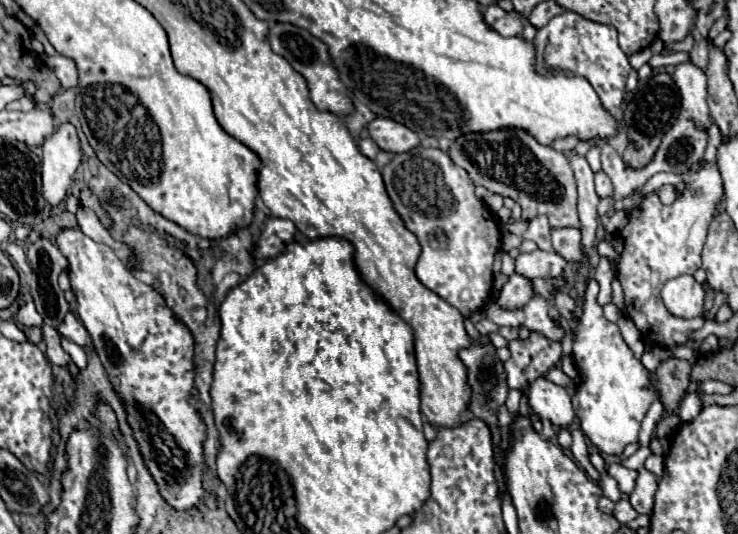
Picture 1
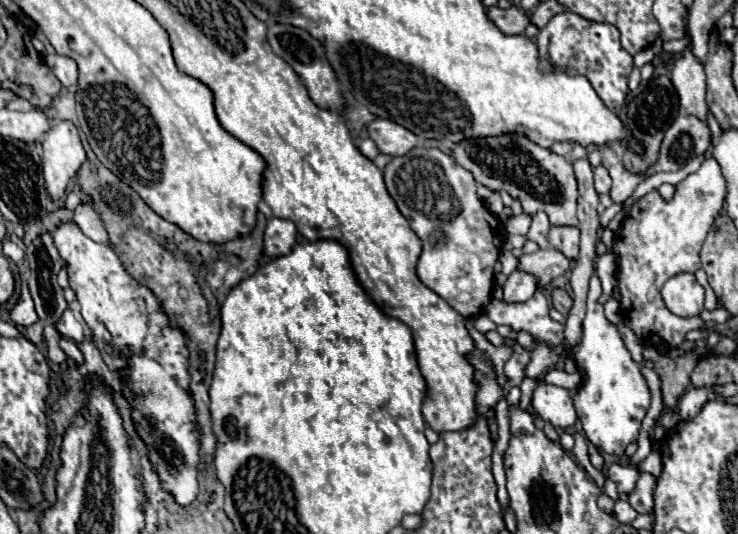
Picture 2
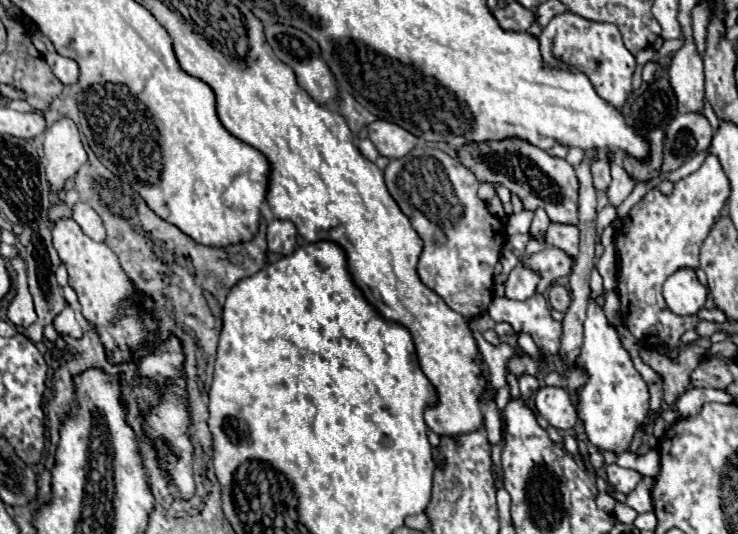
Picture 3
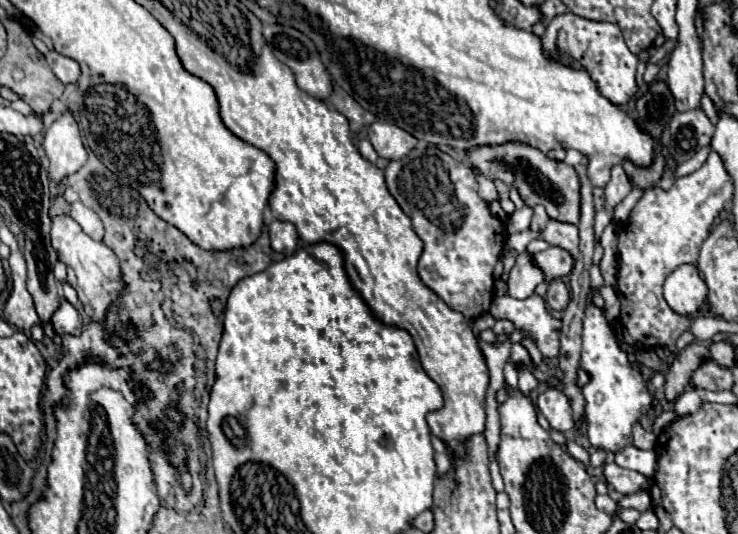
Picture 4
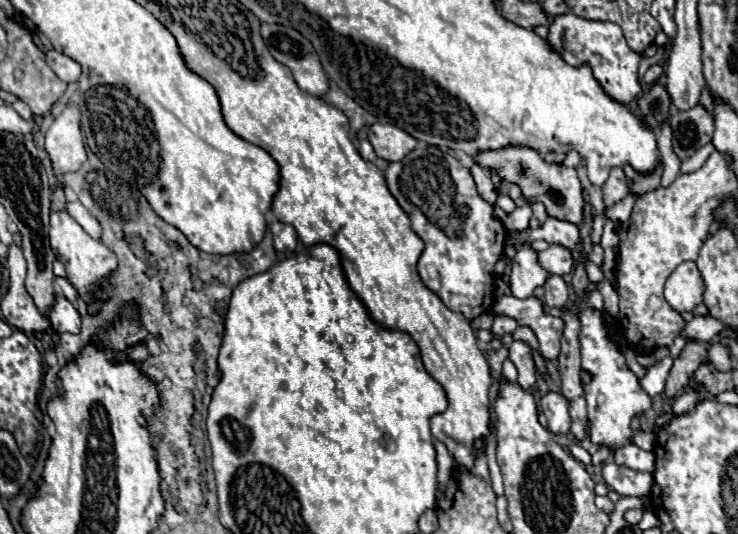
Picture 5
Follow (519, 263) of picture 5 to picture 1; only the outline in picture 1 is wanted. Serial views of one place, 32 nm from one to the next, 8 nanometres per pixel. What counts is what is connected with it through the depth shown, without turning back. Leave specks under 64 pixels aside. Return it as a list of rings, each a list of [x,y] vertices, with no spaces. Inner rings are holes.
[[[514,272],[514,274],[508,278],[508,282],[502,286],[498,304],[504,306],[504,308],[520,308],[520,306],[524,306],[532,296],[534,296],[532,280]]]

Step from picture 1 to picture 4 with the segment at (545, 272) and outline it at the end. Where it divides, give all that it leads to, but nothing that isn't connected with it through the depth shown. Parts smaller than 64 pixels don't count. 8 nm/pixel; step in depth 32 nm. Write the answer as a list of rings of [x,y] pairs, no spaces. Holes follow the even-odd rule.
[[[550,246],[548,250],[534,254],[534,262],[546,274],[544,284],[538,285],[535,289],[535,293],[540,296],[546,294],[546,286],[552,278],[562,278],[562,276],[570,274],[572,266],[574,266],[574,260],[572,260],[570,252],[564,252],[564,248],[560,248],[560,246]]]

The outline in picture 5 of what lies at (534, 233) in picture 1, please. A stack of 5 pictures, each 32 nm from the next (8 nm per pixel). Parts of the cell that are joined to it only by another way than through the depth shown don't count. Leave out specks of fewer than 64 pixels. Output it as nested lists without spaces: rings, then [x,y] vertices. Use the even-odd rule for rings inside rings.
[[[532,202],[530,206],[532,206],[532,212],[534,212],[530,226],[532,226],[532,228],[536,228],[536,226],[540,226],[540,224],[546,220],[546,216],[548,216],[548,214],[546,214],[544,204],[540,204],[540,202]]]

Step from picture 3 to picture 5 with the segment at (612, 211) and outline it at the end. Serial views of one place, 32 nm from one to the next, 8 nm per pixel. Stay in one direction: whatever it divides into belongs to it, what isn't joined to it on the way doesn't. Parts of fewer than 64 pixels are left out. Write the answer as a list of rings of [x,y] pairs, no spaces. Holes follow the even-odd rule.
[[[602,213],[596,214],[596,218],[593,220],[593,226],[592,226],[592,242],[594,244],[599,244],[600,239],[603,233],[604,224],[608,220],[606,216],[602,216]]]

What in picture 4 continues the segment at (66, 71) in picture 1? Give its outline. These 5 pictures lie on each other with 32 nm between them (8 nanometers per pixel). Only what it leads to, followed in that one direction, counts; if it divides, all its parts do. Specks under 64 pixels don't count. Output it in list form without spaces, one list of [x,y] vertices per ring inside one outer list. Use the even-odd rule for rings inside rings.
[[[54,50],[46,54],[46,62],[50,64],[50,68],[54,70],[54,74],[56,74],[64,84],[72,84],[72,82],[76,82],[78,76],[80,76],[80,66],[78,66],[78,62],[72,60],[72,58],[66,58],[66,56],[62,56],[62,54],[54,52]]]

